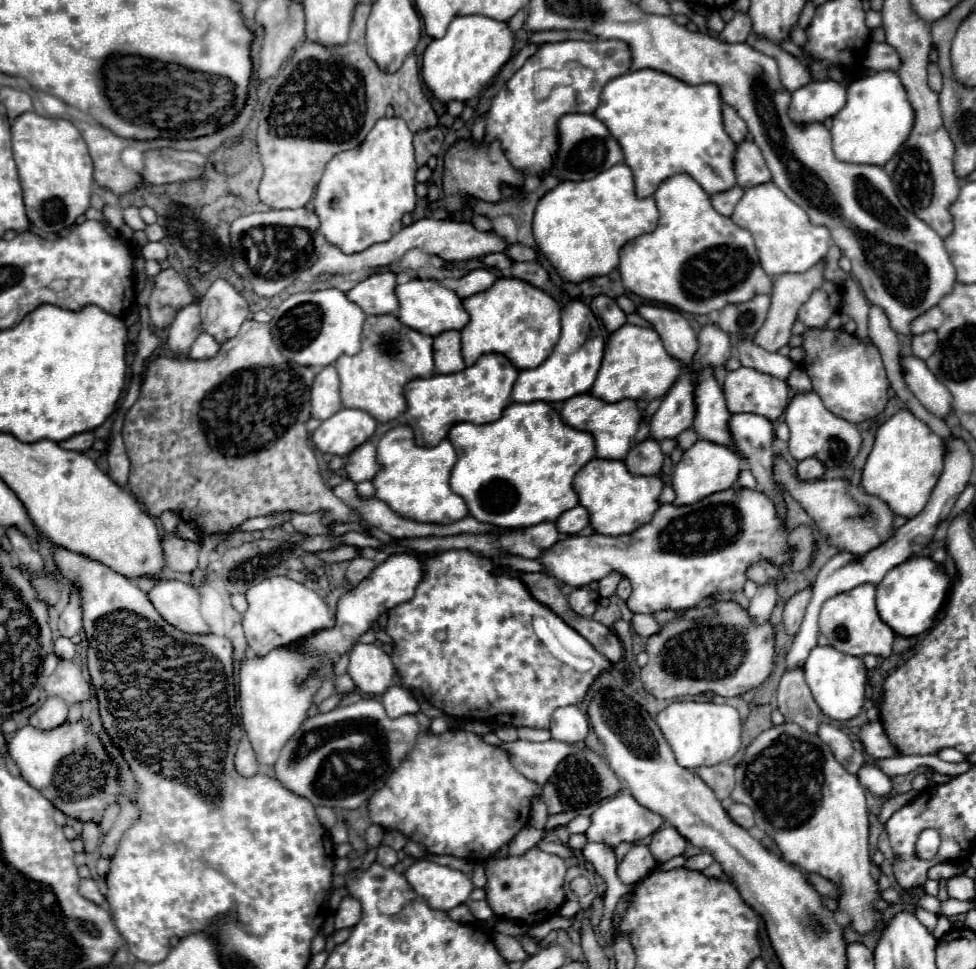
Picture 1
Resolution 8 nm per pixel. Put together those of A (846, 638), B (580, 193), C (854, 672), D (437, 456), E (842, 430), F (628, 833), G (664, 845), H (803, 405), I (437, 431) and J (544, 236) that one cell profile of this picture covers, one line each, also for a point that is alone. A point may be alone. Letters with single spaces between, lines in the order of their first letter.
A
B J
C
D
E H
F
G
I

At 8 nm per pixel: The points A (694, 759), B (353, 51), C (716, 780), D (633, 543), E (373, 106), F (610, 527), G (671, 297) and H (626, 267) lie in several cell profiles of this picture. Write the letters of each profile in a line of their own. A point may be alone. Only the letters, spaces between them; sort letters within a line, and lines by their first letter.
A
B E
C
D
F
G H

